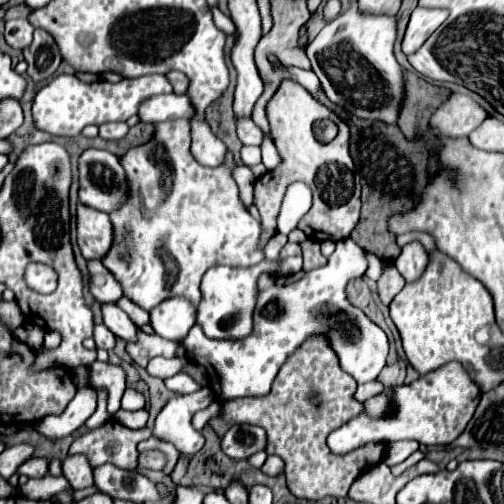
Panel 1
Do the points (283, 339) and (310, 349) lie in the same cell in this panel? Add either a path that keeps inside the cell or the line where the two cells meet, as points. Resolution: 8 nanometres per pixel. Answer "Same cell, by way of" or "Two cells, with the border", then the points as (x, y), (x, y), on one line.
Two cells, with the border (269, 392), (280, 367), (286, 362), (286, 359), (307, 338), (317, 334), (328, 337), (330, 345), (337, 353), (340, 367), (356, 380)

